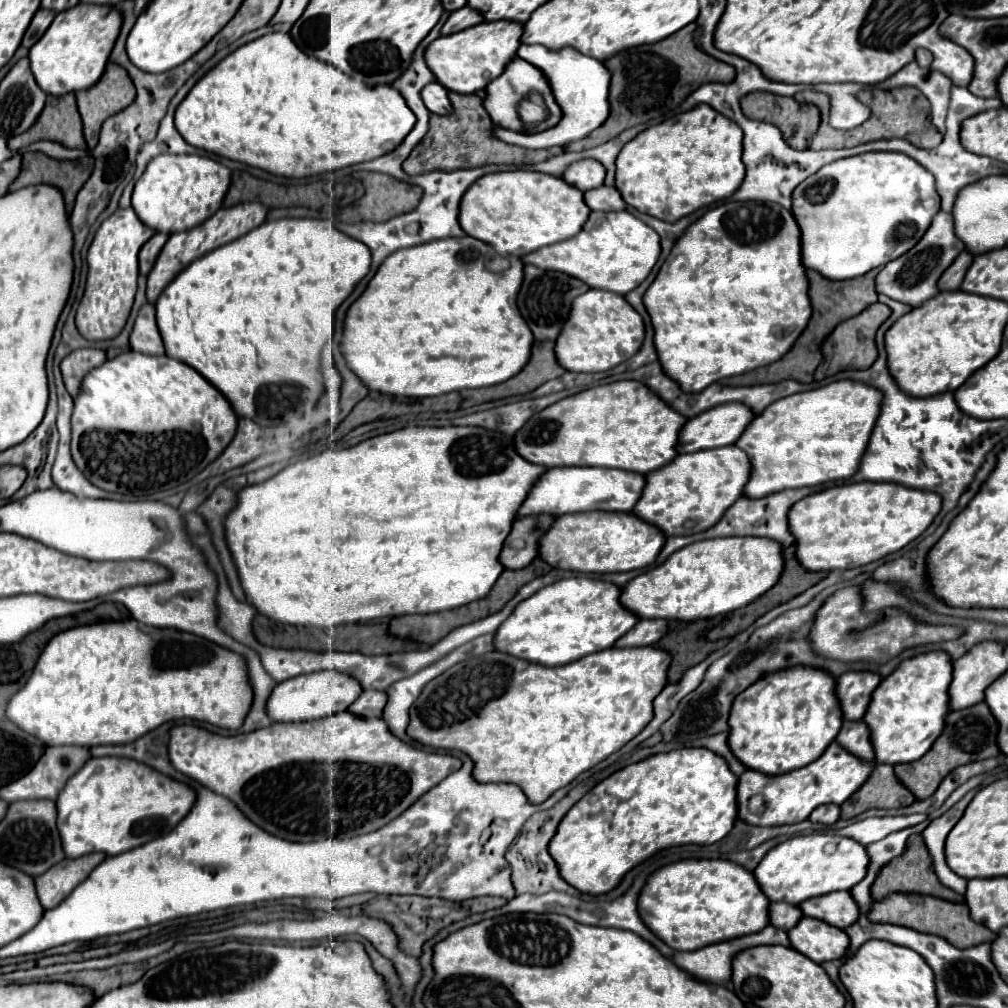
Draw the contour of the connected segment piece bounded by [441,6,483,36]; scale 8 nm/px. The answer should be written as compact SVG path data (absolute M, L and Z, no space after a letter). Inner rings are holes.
M463 6L463 8L451 12L451 16L447 18L447 22L441 28L441 34L443 36L449 36L449 34L461 32L465 28L471 28L475 24L481 24L481 22L483 22L483 16L477 10L473 10L469 6Z

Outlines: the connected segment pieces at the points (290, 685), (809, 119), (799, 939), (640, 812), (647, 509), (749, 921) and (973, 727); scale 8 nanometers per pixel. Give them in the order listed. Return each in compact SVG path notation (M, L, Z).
M321 670L311 674L301 674L291 680L279 682L267 702L267 712L275 722L305 722L305 720L317 720L331 716L335 712L343 712L359 698L363 688L355 678L349 678L347 674L339 674L337 670Z
M751 92L747 94L743 100L741 100L741 110L747 118L755 118L755 120L765 120L765 122L771 122L775 124L783 138L797 150L803 150L807 148L807 140L809 136L817 130L819 126L819 110L813 106L813 104L799 104L795 106L793 102L785 106L785 96L775 96L775 94L769 94L769 92Z
M807 916L789 932L789 940L795 950L817 964L843 958L849 948L849 938L841 928Z
M683 748L655 754L637 764L611 774L587 792L563 818L555 838L551 838L549 854L559 866L559 874L583 894L607 894L623 880L623 876L645 862L659 850L683 844L715 844L725 838L737 818L737 778L725 760L705 748Z
M723 446L681 454L665 468L647 474L643 496L633 512L643 520L659 526L667 536L685 536L703 532L725 514L725 510L743 496L743 488L751 476L751 458L737 446Z
M681 860L663 866L655 874L651 874L639 896L639 914L643 922L673 950L685 952L763 930L763 926L769 924L767 906L769 898L763 894L753 872L729 860Z
M985 702L975 704L971 708L965 708L965 710L959 710L959 712L951 712L947 716L947 722L945 722L945 728L943 728L941 736L935 740L931 750L923 758L919 758L917 762L897 764L895 766L895 776L899 778L899 782L903 786L907 786L915 794L917 800L925 800L937 790L941 780L951 770L955 770L957 766L971 764L971 762L981 762L981 760L997 756L999 754L997 730L999 730L997 722L995 722L995 718L993 718L993 714L991 714L991 710L987 708Z

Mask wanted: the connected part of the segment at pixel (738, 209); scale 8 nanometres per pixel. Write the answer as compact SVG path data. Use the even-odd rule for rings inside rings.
M729 200L725 204L711 208L697 222L693 222L685 230L685 234L675 242L669 258L665 260L665 264L661 266L661 270L655 278L655 282L649 286L647 294L643 296L643 302L645 302L647 312L651 314L651 322L653 322L653 330L655 330L655 350L657 350L659 362L661 362L665 374L669 378L673 378L675 382L679 382L679 386L687 392L699 392L699 390L707 388L711 382L755 370L759 366L767 366L767 364L783 358L791 350L795 340L801 336L801 332L805 330L805 326L811 318L811 302L809 302L809 294L807 294L807 274L805 274L805 266L801 260L801 230L799 230L797 220L793 218L791 210L785 210L783 206L771 204L771 202Z

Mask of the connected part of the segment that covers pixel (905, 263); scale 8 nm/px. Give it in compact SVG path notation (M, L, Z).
M939 212L929 230L925 232L925 236L903 256L891 260L877 276L875 276L875 284L877 284L877 292L885 294L893 300L905 302L909 306L921 306L927 298L933 298L939 288L937 288L937 280L941 278L941 274L951 266L951 262L959 256L959 252L965 248L965 244L955 236L953 230L953 216L947 212Z

